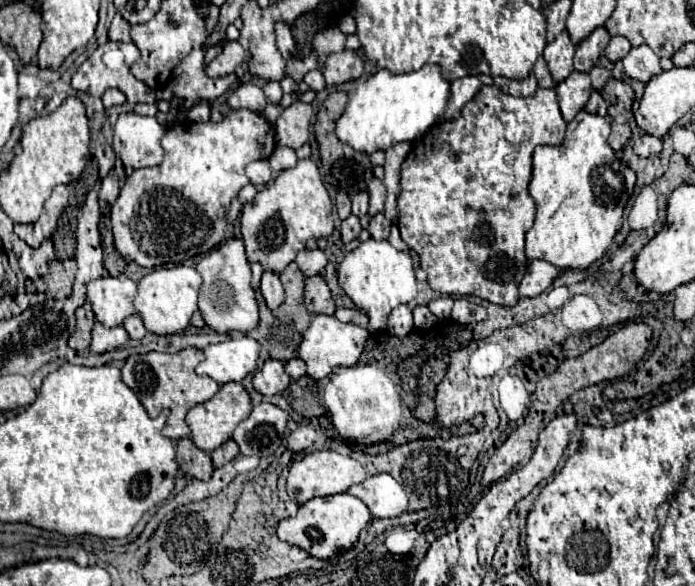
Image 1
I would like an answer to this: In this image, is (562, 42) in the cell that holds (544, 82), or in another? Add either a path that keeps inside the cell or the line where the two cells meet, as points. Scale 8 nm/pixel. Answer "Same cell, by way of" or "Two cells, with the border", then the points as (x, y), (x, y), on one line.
Two cells, with the border (542, 57), (545, 59), (545, 62), (549, 67), (551, 76), (553, 77), (553, 80), (555, 81), (556, 85)

